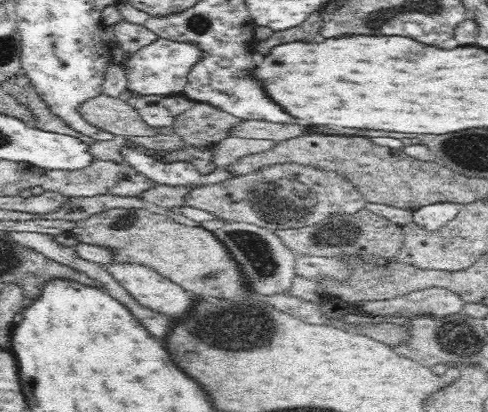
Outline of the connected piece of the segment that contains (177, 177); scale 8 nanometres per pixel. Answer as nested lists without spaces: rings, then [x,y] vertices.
[[[122,144],[119,155],[124,163],[128,163],[139,174],[152,180],[155,184],[167,186],[192,186],[218,185],[230,180],[235,180],[237,175],[232,171],[216,171],[208,175],[200,175],[193,162],[179,160],[176,162],[163,162],[152,155],[142,154]]]

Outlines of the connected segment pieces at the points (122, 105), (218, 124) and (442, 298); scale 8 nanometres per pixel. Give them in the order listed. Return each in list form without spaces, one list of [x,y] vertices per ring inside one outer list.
[[[104,93],[87,98],[77,106],[77,113],[90,125],[113,135],[150,136],[155,127],[146,126],[135,109],[118,98],[110,98]]]
[[[197,102],[184,114],[174,117],[172,125],[189,146],[203,148],[228,137],[232,128],[242,121],[211,104]]]
[[[428,288],[416,291],[392,300],[366,302],[362,304],[366,312],[383,314],[418,314],[434,318],[442,318],[451,314],[461,313],[465,302],[455,293],[442,288]]]

